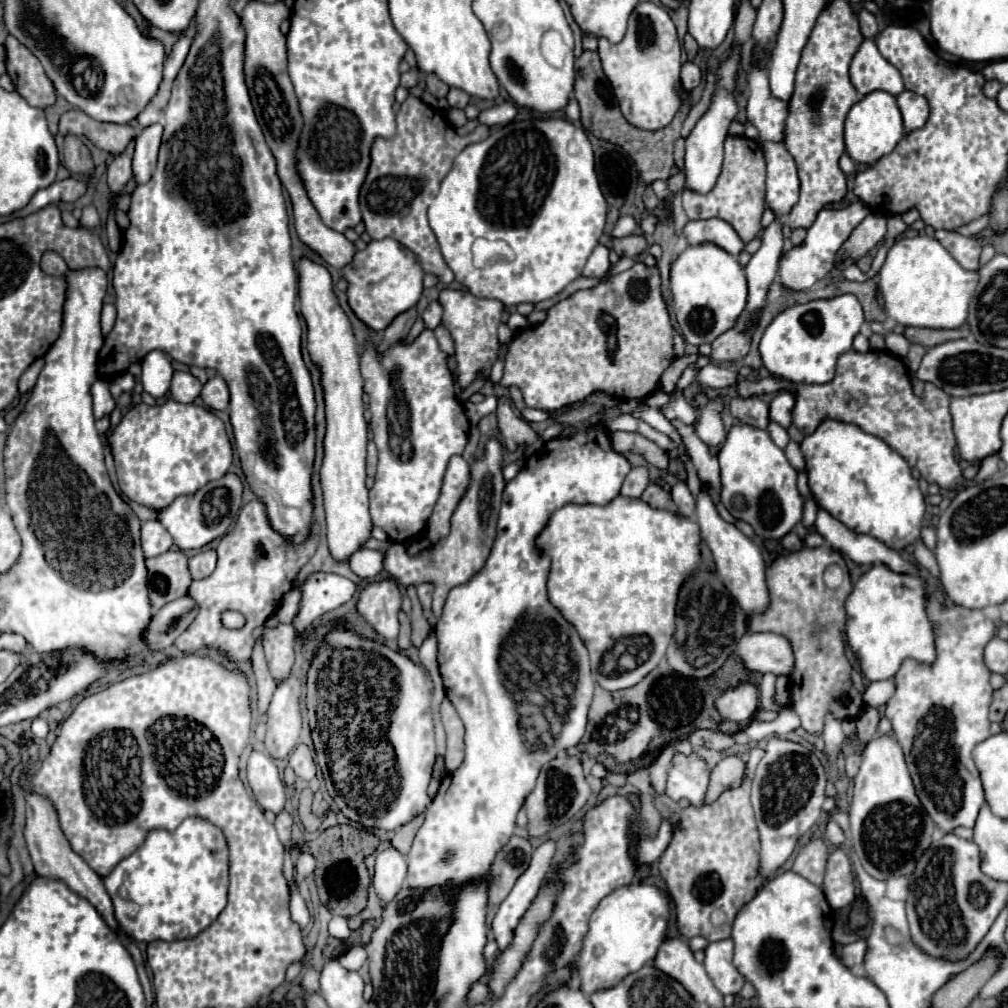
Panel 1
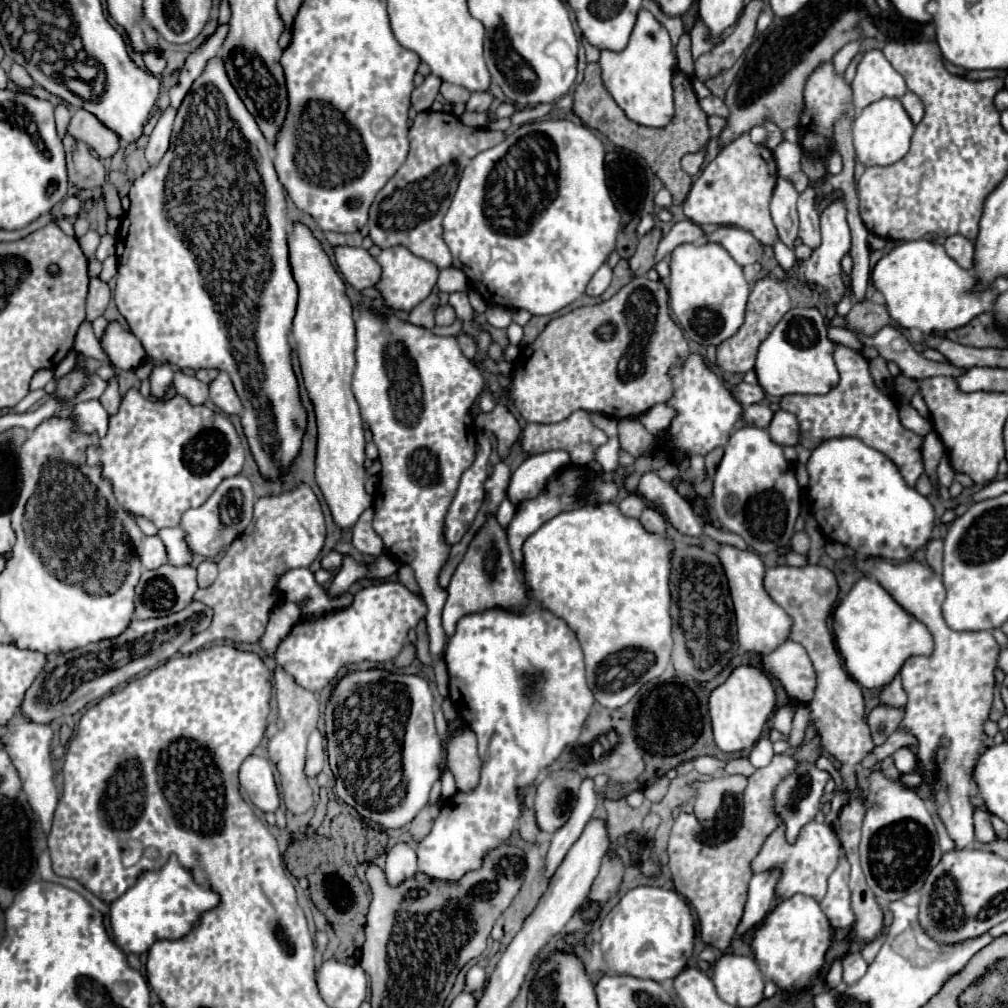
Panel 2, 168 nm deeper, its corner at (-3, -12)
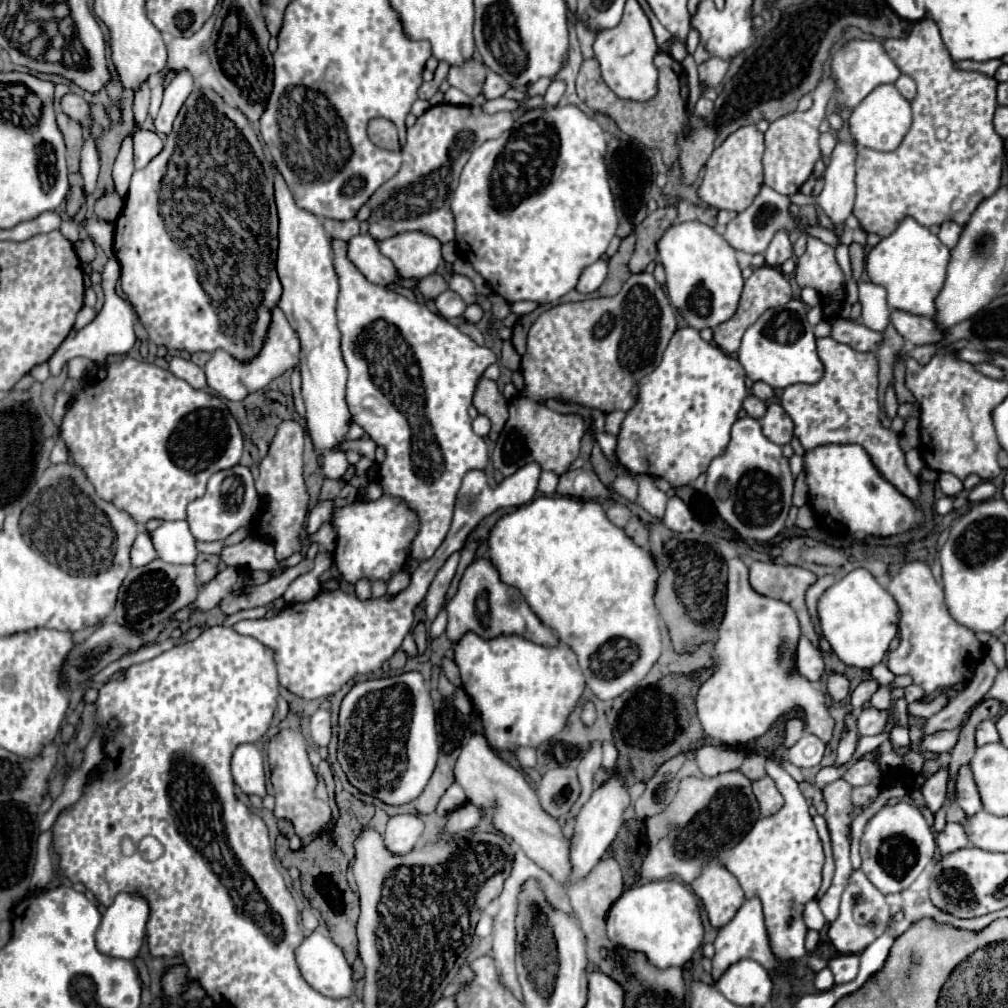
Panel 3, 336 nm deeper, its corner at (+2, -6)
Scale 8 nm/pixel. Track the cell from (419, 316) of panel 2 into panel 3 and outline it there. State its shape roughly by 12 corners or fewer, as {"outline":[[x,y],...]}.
{"outline":[[437,273],[427,275],[415,287],[425,301],[437,299],[447,281]]}

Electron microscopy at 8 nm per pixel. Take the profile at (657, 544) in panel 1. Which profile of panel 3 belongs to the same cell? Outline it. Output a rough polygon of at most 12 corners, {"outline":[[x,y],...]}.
{"outline":[[539,497],[489,557],[609,701],[661,657],[653,555]]}

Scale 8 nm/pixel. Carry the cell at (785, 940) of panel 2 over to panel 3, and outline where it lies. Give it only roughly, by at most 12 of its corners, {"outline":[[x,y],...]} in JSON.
{"outline":[[817,901],[803,905],[801,919],[807,929],[821,931],[825,917]]}

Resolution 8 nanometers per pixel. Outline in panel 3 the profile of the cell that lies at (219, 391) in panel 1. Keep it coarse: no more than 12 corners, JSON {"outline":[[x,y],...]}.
{"outline":[[283,311],[261,355],[237,363],[215,351],[205,365],[219,397],[241,401],[297,365],[299,343]]}

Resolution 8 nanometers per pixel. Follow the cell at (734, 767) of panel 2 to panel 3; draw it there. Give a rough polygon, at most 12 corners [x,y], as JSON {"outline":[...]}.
{"outline":[[747,755],[739,771],[753,781],[765,775],[761,755]]}

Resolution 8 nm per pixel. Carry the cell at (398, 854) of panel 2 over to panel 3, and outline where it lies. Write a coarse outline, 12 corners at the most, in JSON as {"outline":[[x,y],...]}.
{"outline":[[395,815],[383,841],[393,855],[413,851],[423,821],[419,815]]}

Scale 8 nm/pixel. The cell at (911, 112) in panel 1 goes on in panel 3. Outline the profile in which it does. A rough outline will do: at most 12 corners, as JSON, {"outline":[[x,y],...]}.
{"outline":[[901,75],[895,81],[907,101],[917,95],[915,81],[909,75]]}

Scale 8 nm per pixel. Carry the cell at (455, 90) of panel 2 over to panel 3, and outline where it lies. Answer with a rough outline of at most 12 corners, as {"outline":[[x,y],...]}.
{"outline":[[471,59],[451,67],[447,81],[467,95],[479,95],[487,67]]}

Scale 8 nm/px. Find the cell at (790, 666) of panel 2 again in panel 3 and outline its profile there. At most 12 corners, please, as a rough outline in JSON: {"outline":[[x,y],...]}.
{"outline":[[805,637],[797,643],[795,669],[817,683],[825,661]]}

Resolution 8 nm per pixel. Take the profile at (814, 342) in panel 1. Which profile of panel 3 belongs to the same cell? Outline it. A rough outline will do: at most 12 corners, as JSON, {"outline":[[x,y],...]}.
{"outline":[[805,303],[765,311],[737,359],[773,389],[817,383]]}

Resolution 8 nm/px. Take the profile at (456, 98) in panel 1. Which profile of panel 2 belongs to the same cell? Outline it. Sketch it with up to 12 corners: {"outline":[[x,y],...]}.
{"outline":[[490,91],[472,93],[466,111],[486,111],[494,103]]}

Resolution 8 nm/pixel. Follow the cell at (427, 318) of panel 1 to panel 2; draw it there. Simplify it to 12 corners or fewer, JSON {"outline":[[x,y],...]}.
{"outline":[[440,305],[436,325],[452,325],[456,313],[450,305]]}

